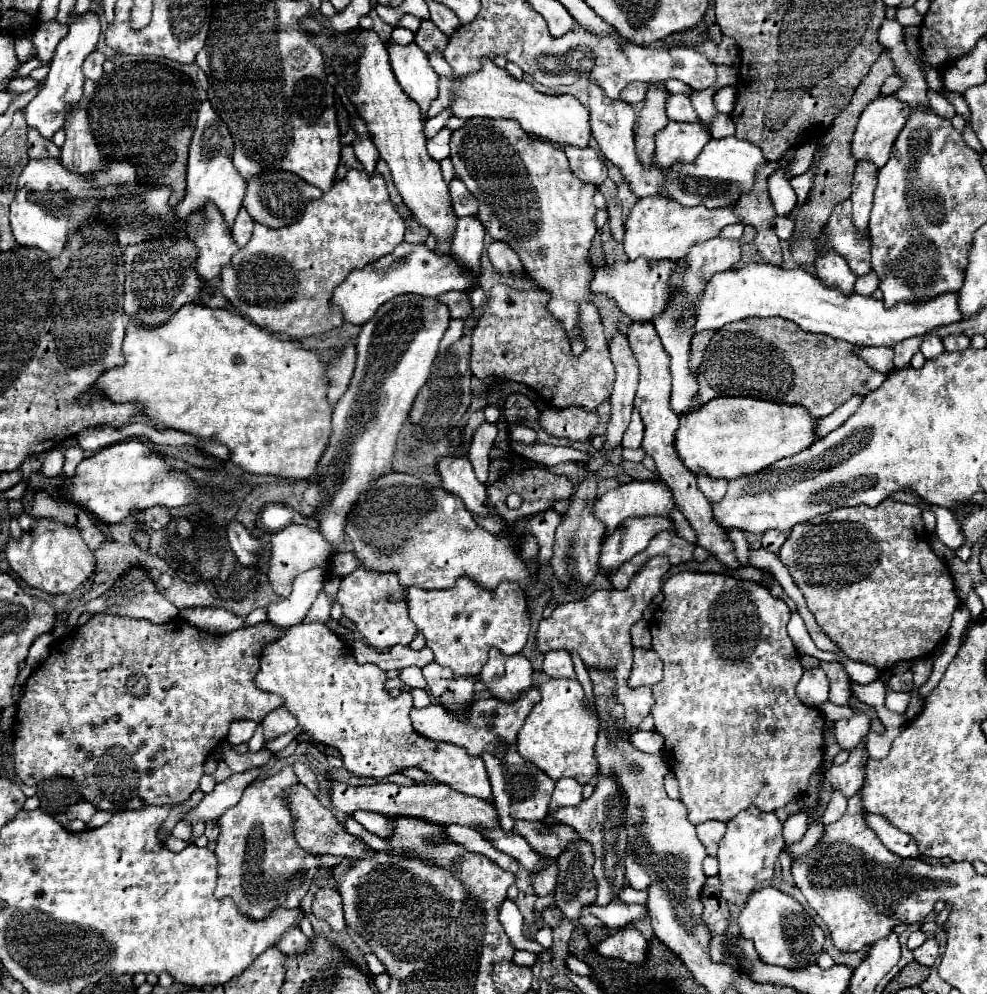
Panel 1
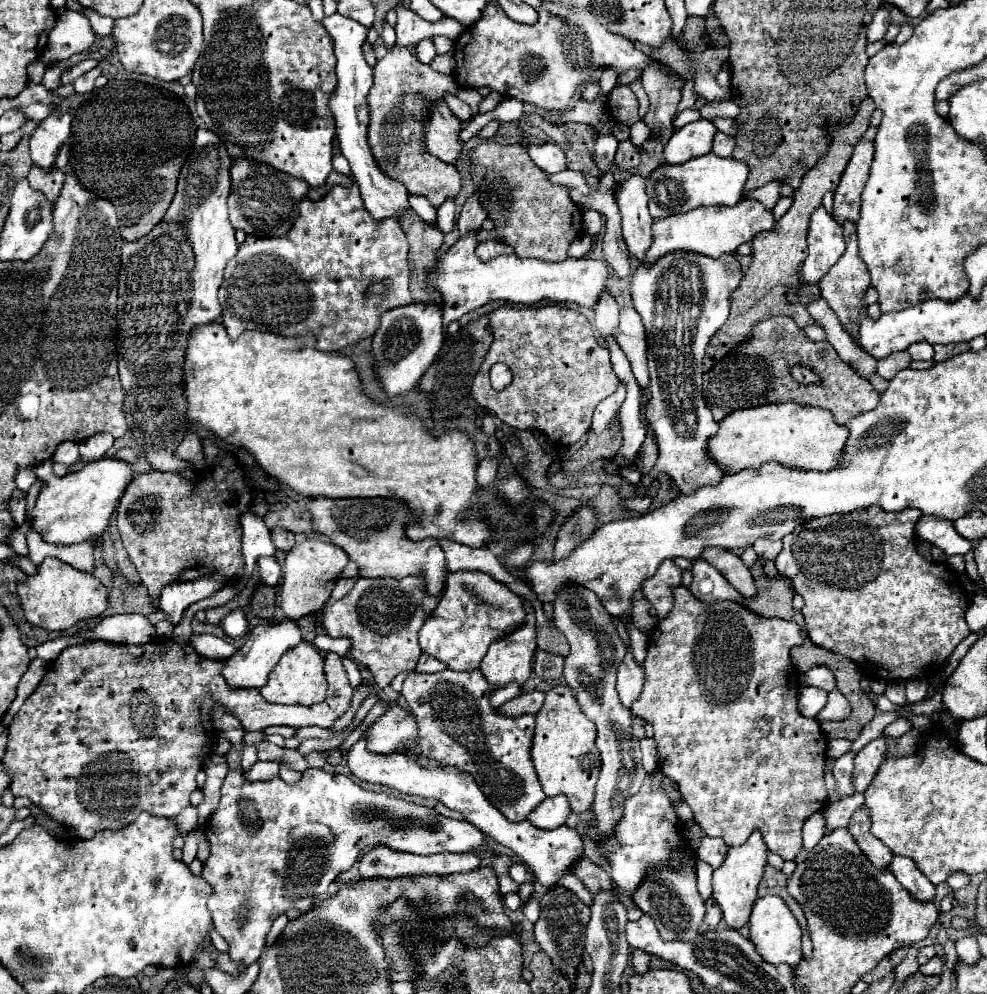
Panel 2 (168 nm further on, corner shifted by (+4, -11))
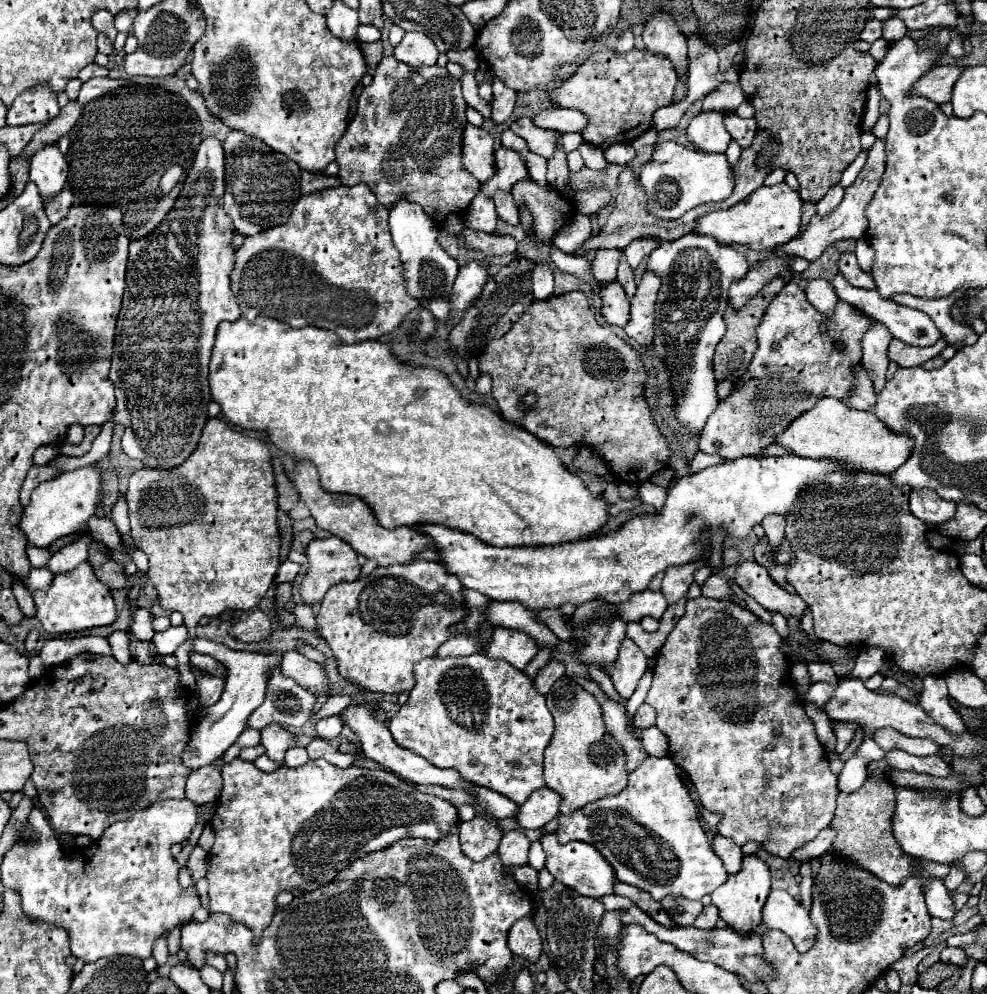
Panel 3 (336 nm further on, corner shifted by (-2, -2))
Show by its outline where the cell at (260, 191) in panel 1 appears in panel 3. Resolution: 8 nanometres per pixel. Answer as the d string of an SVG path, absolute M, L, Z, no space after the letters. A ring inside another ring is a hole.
M230 131L224 139L224 211L232 219L234 233L244 237L282 225L300 199L300 167L286 155L272 151L260 139L242 131Z

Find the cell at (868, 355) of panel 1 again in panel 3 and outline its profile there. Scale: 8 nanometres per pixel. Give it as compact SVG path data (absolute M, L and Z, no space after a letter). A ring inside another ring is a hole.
M814 279L814 281L808 281L806 289L806 299L826 317L830 317L834 313L834 307L838 303L838 297L830 285L830 281L826 279Z

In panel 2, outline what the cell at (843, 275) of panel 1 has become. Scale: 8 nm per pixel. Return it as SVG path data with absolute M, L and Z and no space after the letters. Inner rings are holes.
M820 206L810 220L808 258L802 264L800 280L804 284L818 284L818 280L822 280L822 276L840 260L844 248L842 224Z

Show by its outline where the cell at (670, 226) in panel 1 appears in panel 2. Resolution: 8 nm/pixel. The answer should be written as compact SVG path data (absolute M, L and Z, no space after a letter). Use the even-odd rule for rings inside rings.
M740 200L736 206L712 206L712 208L696 208L686 214L666 216L662 220L654 220L654 240L646 250L642 264L654 264L668 252L676 250L692 250L710 258L718 258L726 252L736 252L736 248L744 242L750 242L758 232L772 230L774 218L762 204L756 200Z

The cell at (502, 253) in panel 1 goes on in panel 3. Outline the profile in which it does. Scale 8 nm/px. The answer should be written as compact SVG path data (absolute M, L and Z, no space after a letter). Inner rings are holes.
M464 227L462 237L466 243L466 249L476 249L486 255L508 255L516 251L516 241L510 235L482 233L482 231L472 231Z

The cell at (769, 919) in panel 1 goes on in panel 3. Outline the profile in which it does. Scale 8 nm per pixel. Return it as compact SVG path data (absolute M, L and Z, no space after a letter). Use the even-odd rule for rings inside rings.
M788 891L770 893L762 909L762 919L768 929L786 933L798 953L806 953L816 941L816 925L810 919L810 911Z

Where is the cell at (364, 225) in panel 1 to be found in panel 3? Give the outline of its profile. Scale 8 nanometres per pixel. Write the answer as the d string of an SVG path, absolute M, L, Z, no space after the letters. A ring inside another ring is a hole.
M364 183L354 187L340 185L322 193L304 195L284 225L246 237L236 251L230 287L242 309L242 317L248 321L264 315L284 321L290 327L316 325L334 331L344 343L388 335L402 325L408 311L420 307L404 287L400 255L388 231L388 211L376 201Z

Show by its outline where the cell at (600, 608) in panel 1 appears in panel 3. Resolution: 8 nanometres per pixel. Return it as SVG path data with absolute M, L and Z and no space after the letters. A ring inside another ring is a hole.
M706 554L703 559L691 561L682 567L666 569L666 575L662 581L662 593L668 599L668 603L676 603L688 593L690 585L694 583L694 571L706 564L708 556Z

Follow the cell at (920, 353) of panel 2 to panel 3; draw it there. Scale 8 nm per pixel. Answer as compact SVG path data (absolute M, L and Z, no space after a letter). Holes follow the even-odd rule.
M836 275L830 283L832 283L832 287L836 287L836 295L840 295L840 301L846 301L846 303L852 305L852 307L860 307L860 311L864 311L864 313L868 313L872 319L884 323L884 325L888 327L888 331L890 331L896 339L900 339L900 341L904 341L904 343L908 343L908 345L928 347L928 345L934 345L934 343L942 337L940 331L938 331L938 327L932 323L932 319L930 319L926 313L918 311L918 309L910 309L910 307L898 305L898 303L894 303L894 301L882 299L876 289L874 289L874 291L866 291L866 289L852 287L842 275Z

